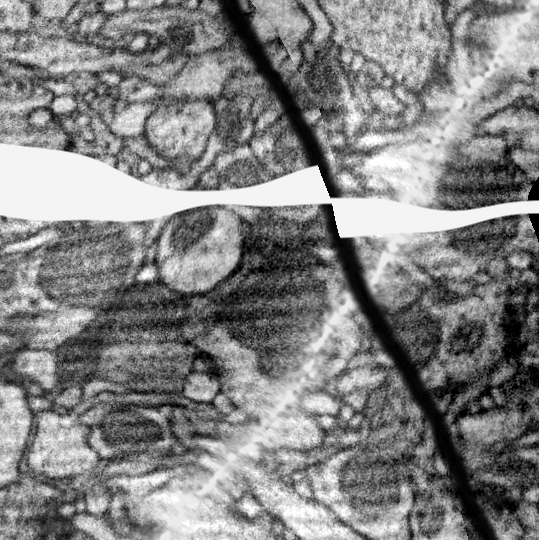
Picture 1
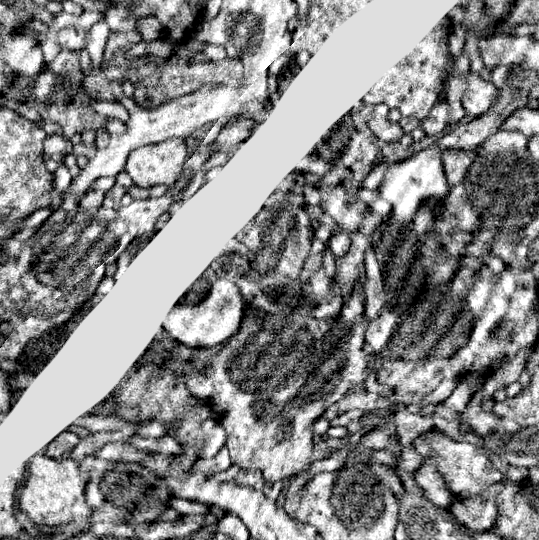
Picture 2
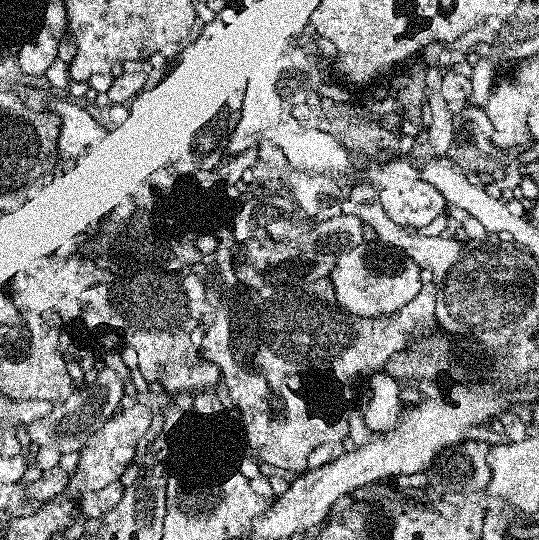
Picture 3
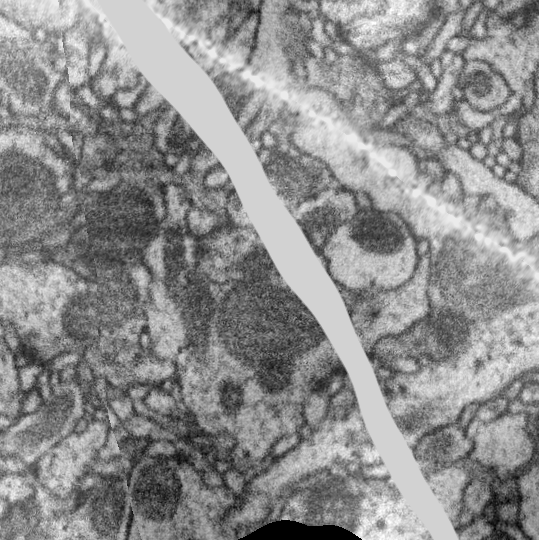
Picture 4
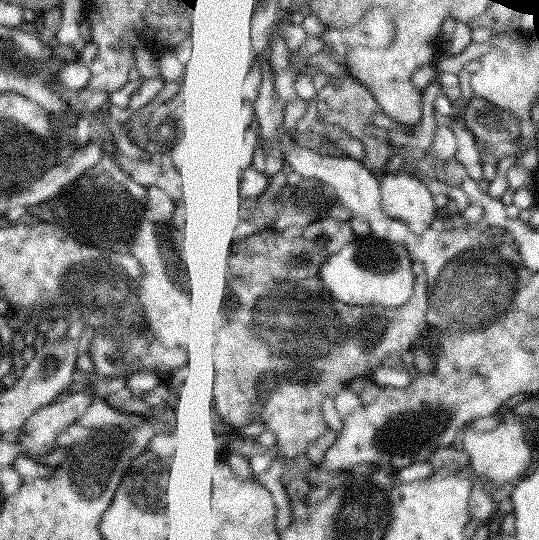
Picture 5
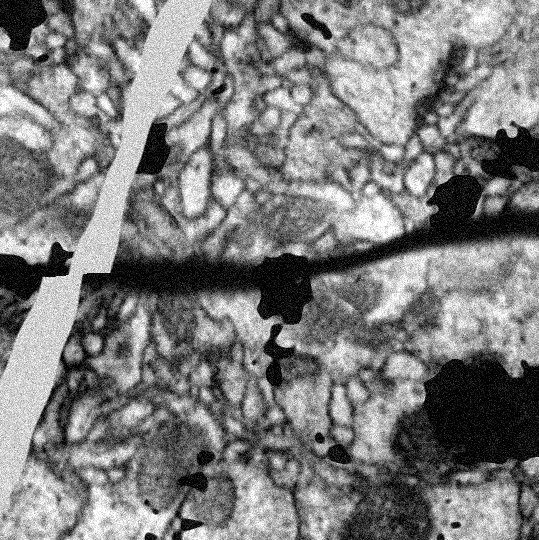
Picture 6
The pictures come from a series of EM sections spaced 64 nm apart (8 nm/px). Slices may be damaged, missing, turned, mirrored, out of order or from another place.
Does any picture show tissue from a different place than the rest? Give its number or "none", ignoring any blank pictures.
none

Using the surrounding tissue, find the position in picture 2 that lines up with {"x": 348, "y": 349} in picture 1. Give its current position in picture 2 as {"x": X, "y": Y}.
{"x": 351, "y": 379}

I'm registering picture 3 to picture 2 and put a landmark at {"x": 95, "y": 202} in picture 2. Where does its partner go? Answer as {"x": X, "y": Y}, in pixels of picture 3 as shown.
{"x": 475, "y": 233}

